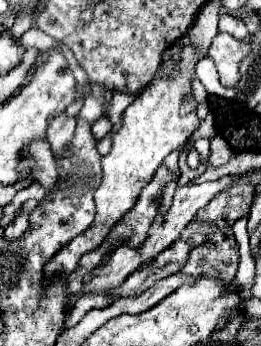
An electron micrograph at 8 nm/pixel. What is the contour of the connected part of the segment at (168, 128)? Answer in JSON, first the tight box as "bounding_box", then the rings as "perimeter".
{"bounding_box":[45,34,201,280],"perimeter":[[[185,34],[179,42],[173,44],[177,48],[179,60],[167,58],[157,68],[153,80],[135,96],[135,100],[125,108],[123,112],[123,124],[113,134],[111,150],[101,158],[103,168],[103,180],[99,188],[95,190],[95,220],[91,222],[91,228],[87,232],[81,232],[81,236],[75,236],[67,246],[63,246],[51,262],[45,264],[45,280],[55,280],[57,274],[69,276],[77,266],[85,252],[91,252],[103,244],[103,240],[109,236],[113,226],[135,206],[141,190],[153,180],[155,170],[161,166],[161,162],[173,152],[181,150],[187,138],[199,128],[199,116],[197,112],[191,112],[187,116],[179,114],[179,108],[183,106],[185,98],[193,100],[193,88],[191,80],[195,78],[195,66],[201,60],[197,54],[197,48],[191,40],[191,34]]]}

